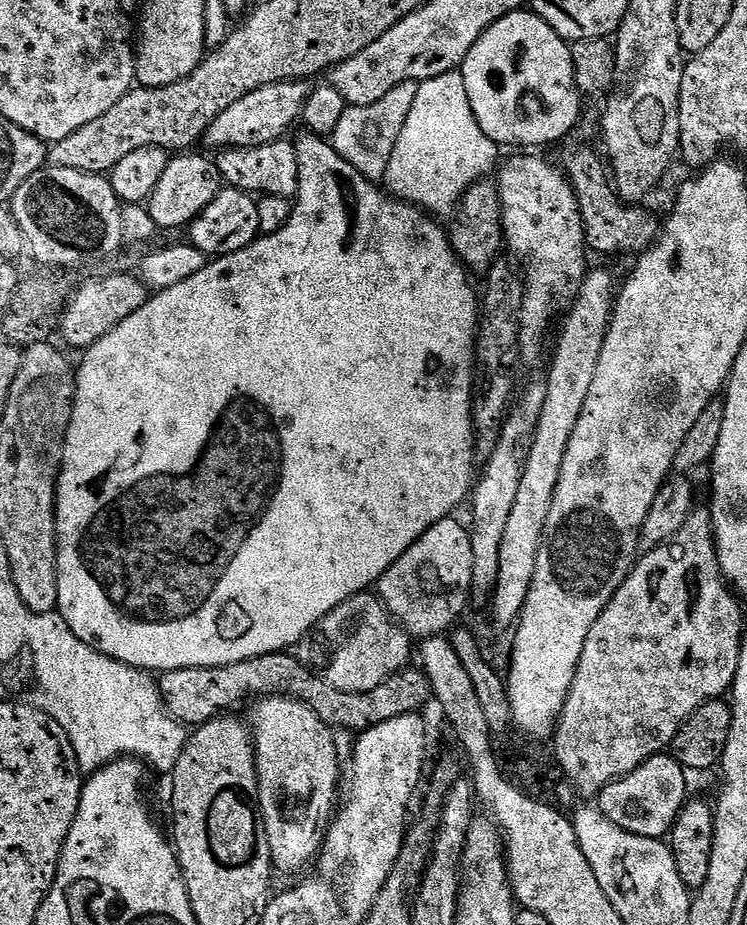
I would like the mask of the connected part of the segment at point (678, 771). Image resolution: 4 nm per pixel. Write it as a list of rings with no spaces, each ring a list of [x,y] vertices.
[[[671,754],[652,756],[630,774],[605,783],[598,797],[600,811],[622,830],[645,836],[651,840],[667,837],[682,810],[684,801],[689,799],[686,769]]]

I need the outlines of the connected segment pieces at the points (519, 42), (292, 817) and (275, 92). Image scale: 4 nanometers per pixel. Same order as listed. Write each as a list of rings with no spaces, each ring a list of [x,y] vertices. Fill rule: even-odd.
[[[531,10],[506,14],[494,22],[474,42],[470,54],[466,54],[459,72],[466,82],[466,98],[470,98],[470,110],[478,118],[478,126],[498,146],[509,144],[512,150],[540,150],[543,144],[556,144],[568,136],[580,120],[582,97],[576,85],[574,58],[569,41],[561,38],[541,16]]]
[[[268,694],[257,700],[260,701],[252,708],[257,724],[251,725],[250,732],[256,750],[260,813],[264,819],[272,862],[277,869],[311,865],[324,844],[325,832],[333,819],[338,804],[338,789],[342,784],[340,756],[336,753],[333,729],[322,723],[312,708],[307,708],[302,701],[293,700],[287,694]]]
[[[281,82],[262,86],[246,98],[238,98],[234,106],[222,110],[218,118],[208,127],[206,133],[206,144],[215,150],[225,148],[262,148],[273,144],[281,139],[284,132],[295,120],[299,121],[304,114],[304,103],[306,99],[305,85],[300,82]]]

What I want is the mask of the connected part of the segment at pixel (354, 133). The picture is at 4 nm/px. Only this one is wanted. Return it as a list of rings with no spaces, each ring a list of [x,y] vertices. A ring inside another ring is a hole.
[[[389,98],[374,106],[348,106],[330,135],[332,149],[350,162],[358,174],[373,182],[383,181],[386,166],[390,166],[390,154],[394,154],[394,142],[398,142],[398,134],[402,134],[406,104],[396,99]]]

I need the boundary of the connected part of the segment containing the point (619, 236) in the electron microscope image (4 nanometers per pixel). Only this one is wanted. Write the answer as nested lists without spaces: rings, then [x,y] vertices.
[[[580,148],[570,151],[562,163],[569,184],[579,202],[580,217],[583,218],[585,245],[600,254],[639,255],[648,251],[662,230],[661,217],[645,205],[626,205],[615,192],[609,169],[592,150]]]

